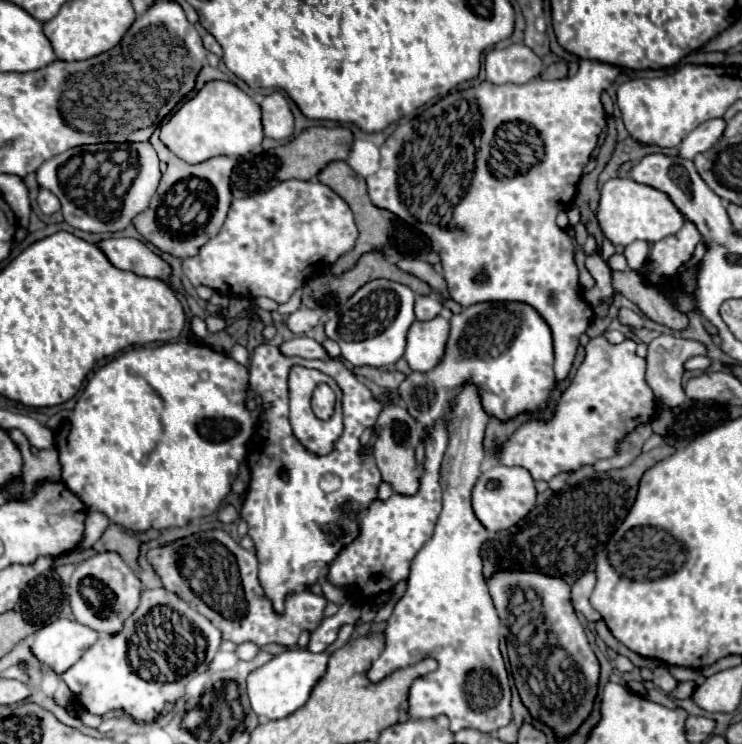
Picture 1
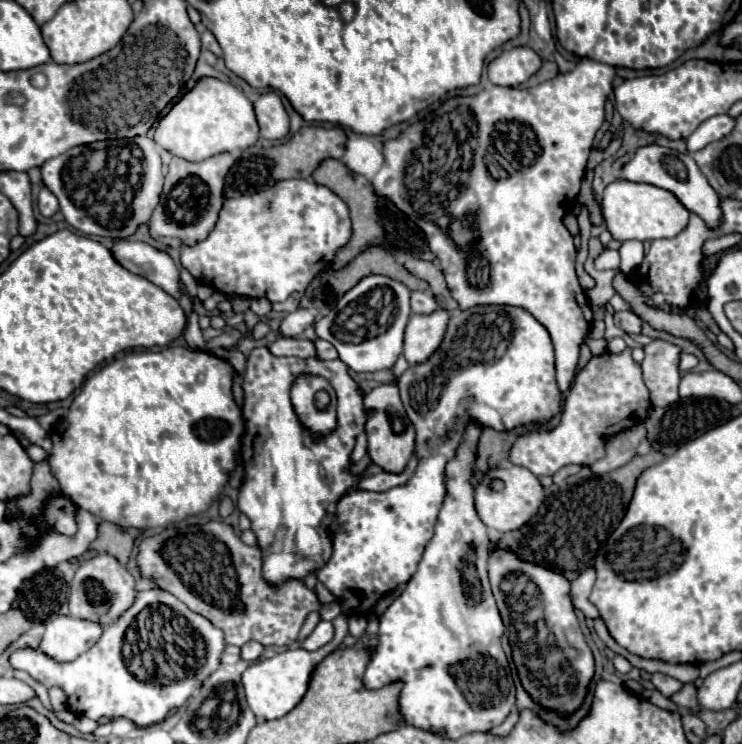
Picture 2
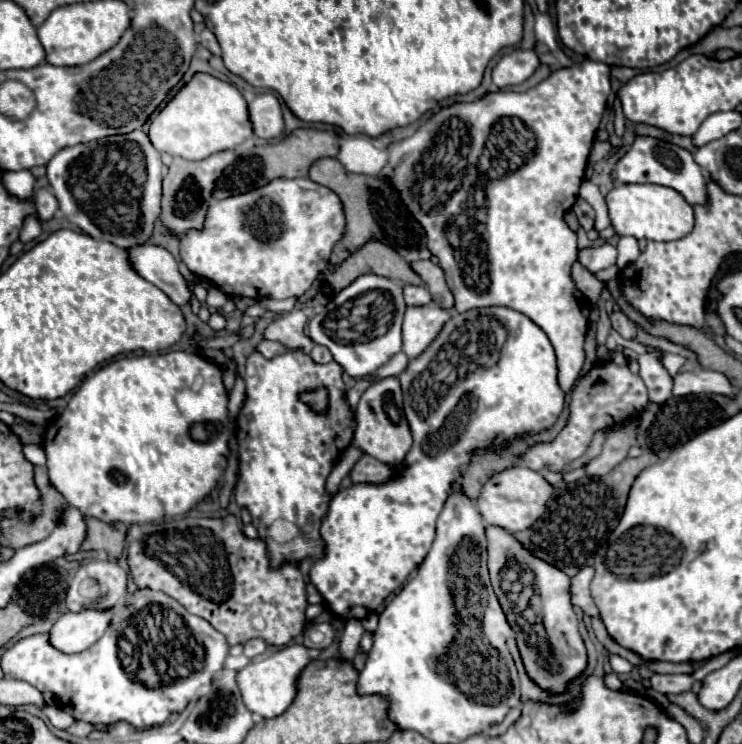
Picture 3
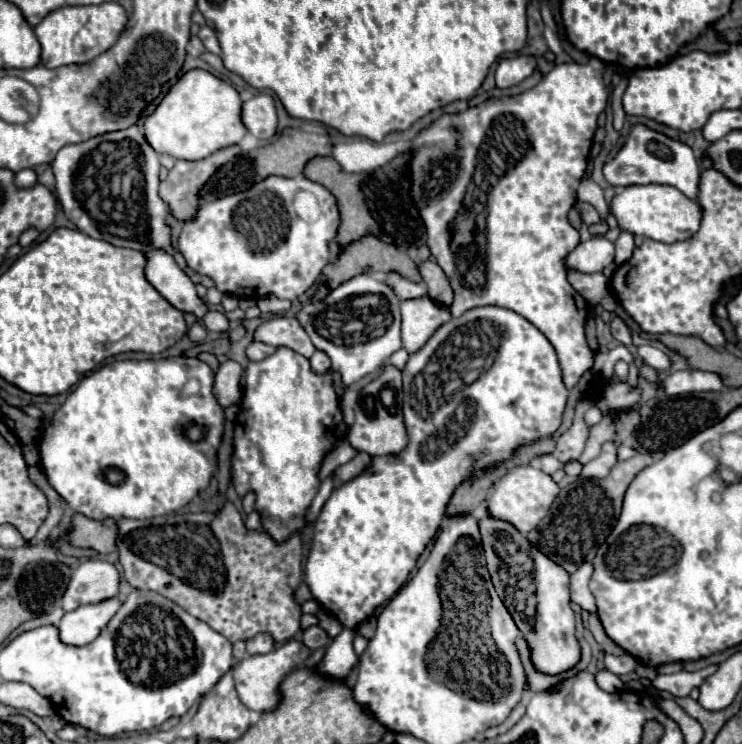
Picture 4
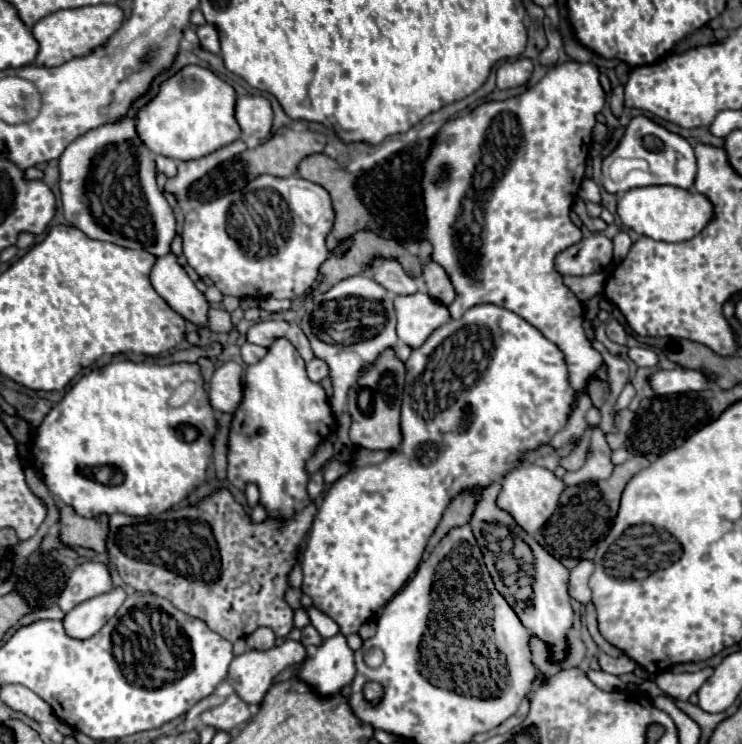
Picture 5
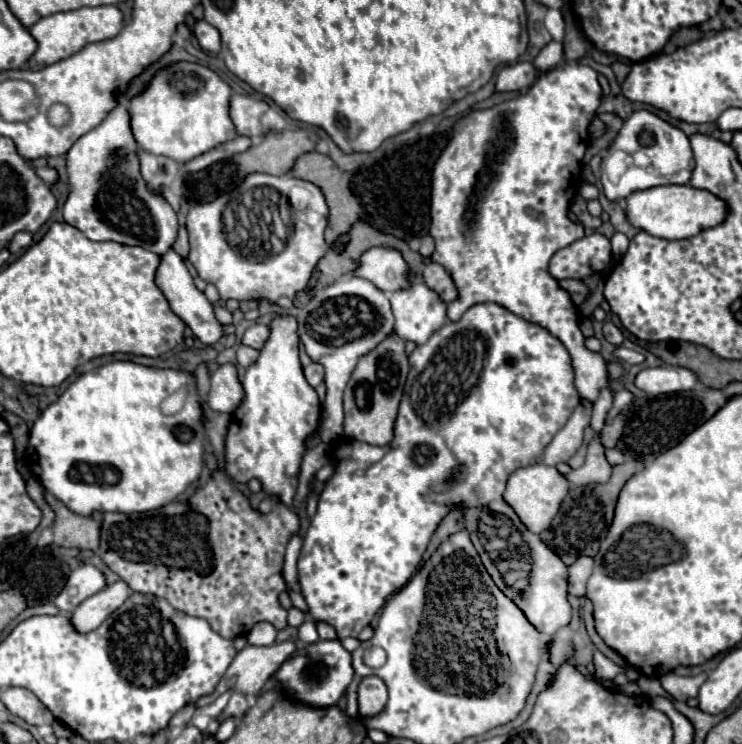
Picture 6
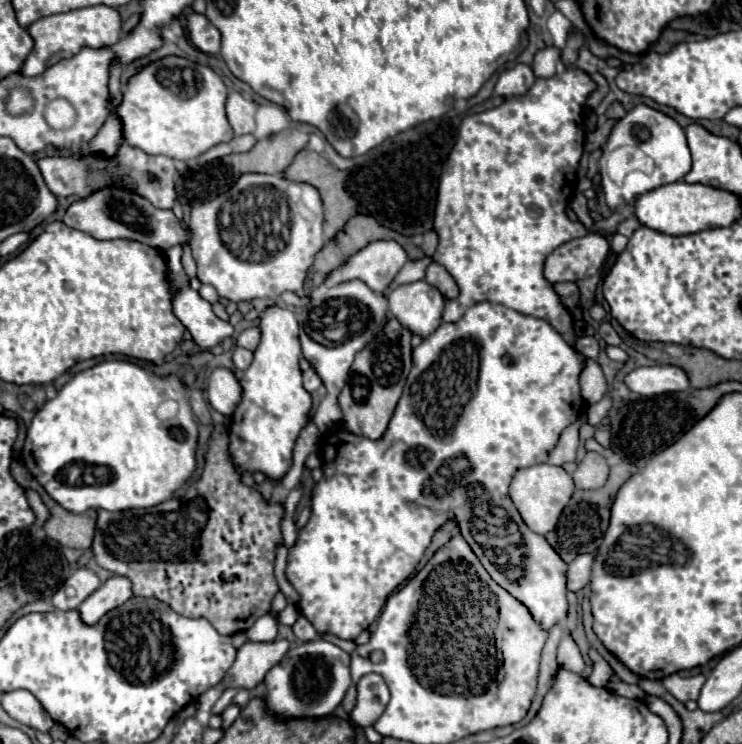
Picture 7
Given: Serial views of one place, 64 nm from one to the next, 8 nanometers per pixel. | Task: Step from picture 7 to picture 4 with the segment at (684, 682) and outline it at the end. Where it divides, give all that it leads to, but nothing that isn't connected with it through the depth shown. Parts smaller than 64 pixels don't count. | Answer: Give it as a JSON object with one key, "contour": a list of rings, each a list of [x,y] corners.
{"contour":[[[716,666],[702,668],[698,672],[676,672],[676,674],[658,674],[652,680],[652,686],[664,692],[670,692],[676,698],[686,698],[692,688],[698,688],[712,672],[716,672]]]}

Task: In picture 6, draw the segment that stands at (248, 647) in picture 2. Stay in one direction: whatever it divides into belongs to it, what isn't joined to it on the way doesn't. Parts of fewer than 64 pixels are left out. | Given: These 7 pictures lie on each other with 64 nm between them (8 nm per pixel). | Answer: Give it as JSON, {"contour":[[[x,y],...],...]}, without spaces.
{"contour":[[[260,622],[256,624],[256,628],[252,628],[248,634],[248,644],[254,644],[254,646],[270,646],[274,640],[276,640],[276,628],[272,628],[272,624],[268,622]]]}

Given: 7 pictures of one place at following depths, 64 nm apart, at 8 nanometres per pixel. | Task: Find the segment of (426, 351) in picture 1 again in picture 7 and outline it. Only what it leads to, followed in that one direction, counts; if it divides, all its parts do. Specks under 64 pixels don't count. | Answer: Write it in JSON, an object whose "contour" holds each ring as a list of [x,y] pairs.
{"contour":[[[416,280],[392,290],[388,306],[390,312],[414,334],[428,336],[442,322],[444,296],[426,280]]]}

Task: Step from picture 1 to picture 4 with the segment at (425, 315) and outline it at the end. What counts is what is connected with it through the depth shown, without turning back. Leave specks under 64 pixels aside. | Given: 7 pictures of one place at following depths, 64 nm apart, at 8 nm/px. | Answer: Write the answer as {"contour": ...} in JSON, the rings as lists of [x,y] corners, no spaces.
{"contour":[[[386,272],[386,274],[384,274],[384,282],[386,282],[386,284],[396,292],[396,296],[400,296],[402,300],[426,296],[426,286],[416,284],[416,282],[410,282],[408,278],[400,276],[398,272]]]}

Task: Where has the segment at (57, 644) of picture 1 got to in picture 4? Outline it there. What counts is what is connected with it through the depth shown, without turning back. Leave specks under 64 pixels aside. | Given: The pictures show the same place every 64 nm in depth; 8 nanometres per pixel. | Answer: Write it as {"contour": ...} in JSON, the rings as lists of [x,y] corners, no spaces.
{"contour":[[[114,596],[112,600],[102,600],[100,604],[82,604],[80,608],[66,612],[58,626],[60,640],[72,646],[90,644],[110,622],[120,604],[120,598]]]}

